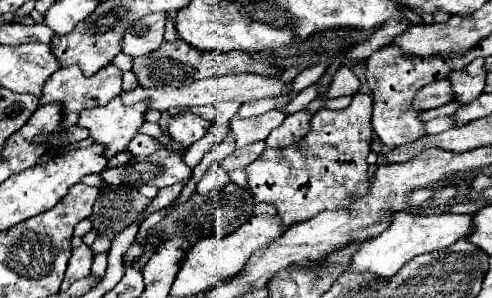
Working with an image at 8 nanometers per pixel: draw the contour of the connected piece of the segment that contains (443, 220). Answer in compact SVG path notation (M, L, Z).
M395 212L393 224L389 226L389 230L381 232L379 236L375 236L371 240L361 242L361 246L357 248L357 252L351 258L349 266L353 266L353 272L357 272L357 274L369 270L381 278L389 278L389 276L397 274L397 270L401 270L411 258L425 254L425 252L443 250L443 248L451 246L453 242L457 242L459 238L467 238L473 228L471 220L473 220L471 214L417 216L417 214L409 214L409 212Z

